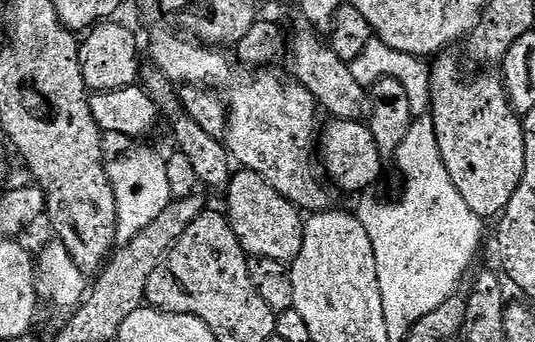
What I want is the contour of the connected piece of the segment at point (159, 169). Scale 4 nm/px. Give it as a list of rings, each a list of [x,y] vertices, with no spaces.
[[[134,149],[130,157],[118,157],[114,162],[109,162],[108,172],[116,199],[116,237],[119,242],[125,243],[140,235],[140,231],[144,231],[152,219],[158,218],[170,206],[172,198],[168,191],[166,157],[154,149]]]

